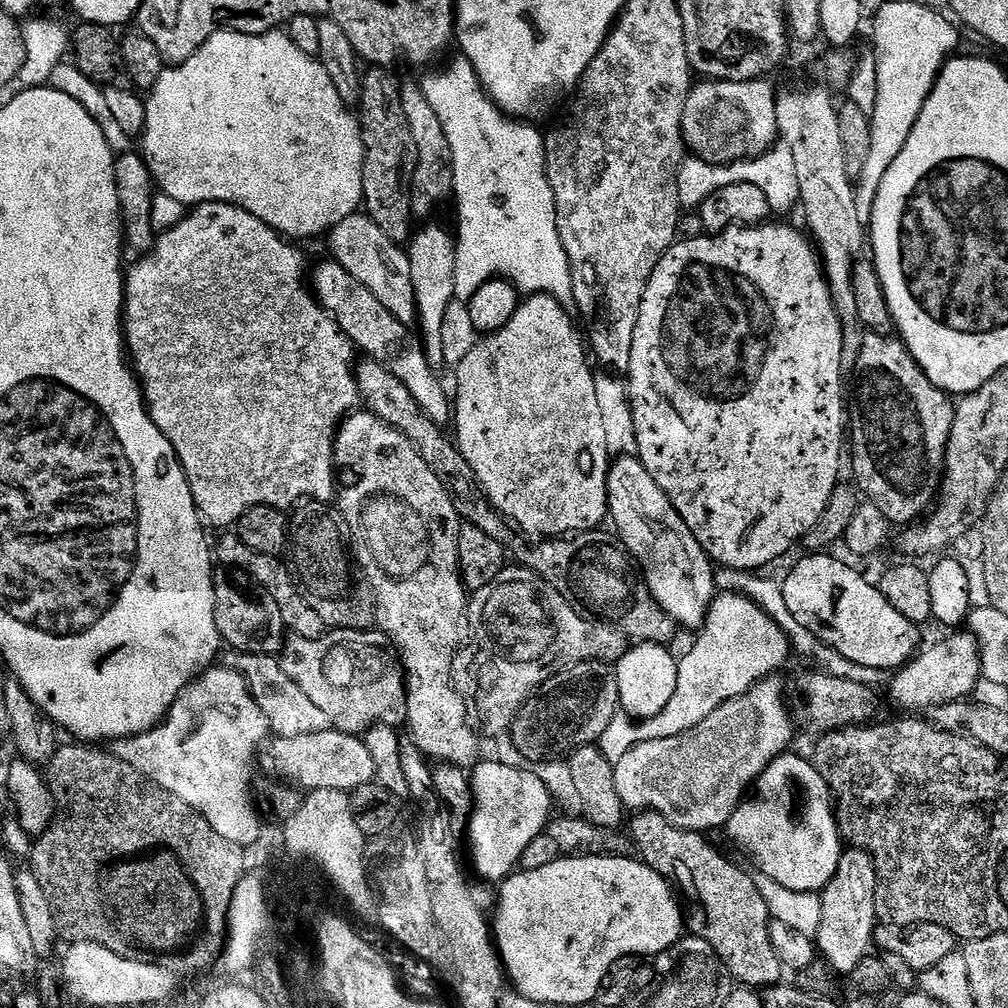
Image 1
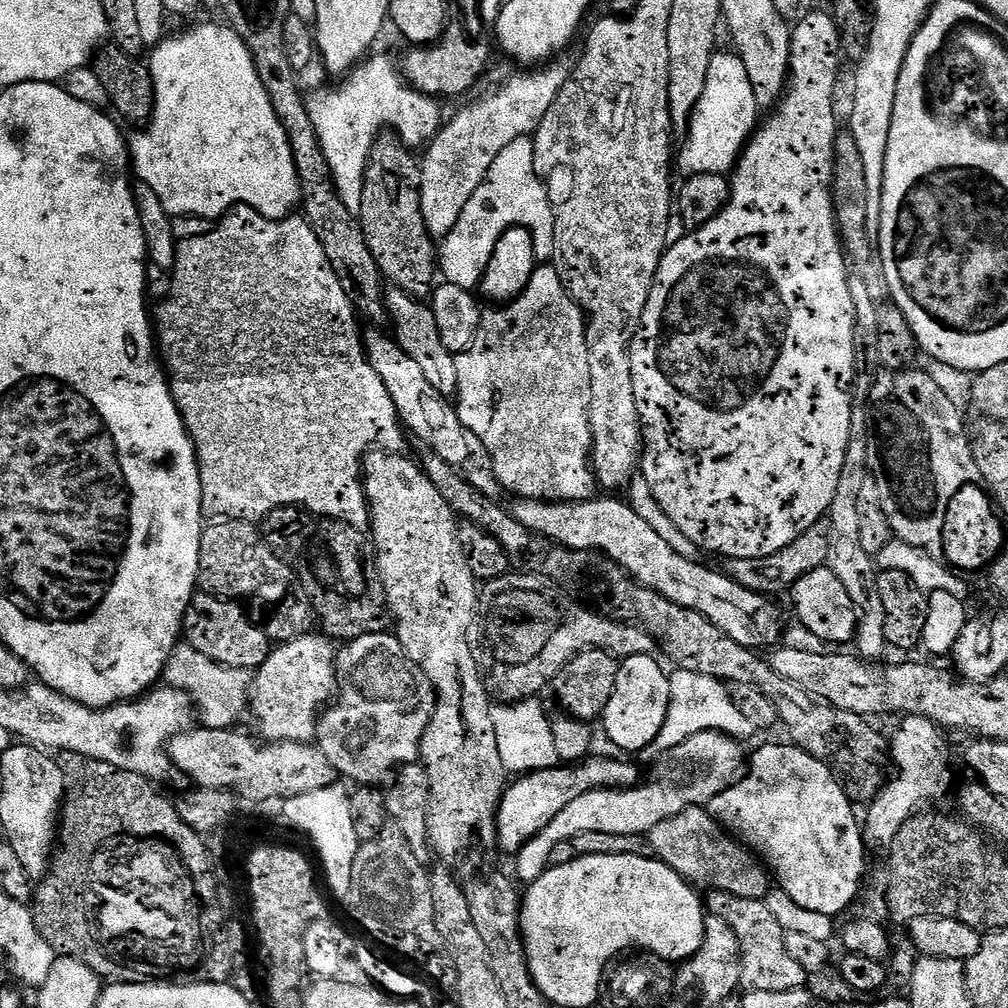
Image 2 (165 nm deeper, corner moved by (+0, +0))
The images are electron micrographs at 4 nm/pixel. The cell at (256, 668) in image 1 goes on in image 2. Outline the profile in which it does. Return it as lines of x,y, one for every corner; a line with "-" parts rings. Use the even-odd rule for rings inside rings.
181,642
176,645
175,651
172,652
168,659
168,665
164,667
163,683
170,688
182,690
189,698
192,699
195,711
198,713
198,720
206,728
227,728
235,729
236,724
243,718
244,714
249,711
249,697
252,691
253,673
243,668
227,668
210,658
206,654
198,654
194,646
187,642

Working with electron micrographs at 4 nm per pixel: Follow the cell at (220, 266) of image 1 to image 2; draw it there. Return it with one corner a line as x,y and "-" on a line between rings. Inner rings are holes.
238,204
219,217
216,226
213,232
204,232
189,240
181,239
177,243
176,266
170,273
172,289
169,290
168,297
154,308
154,336
158,341
162,367
168,377
168,388
172,391
181,418
184,419
188,437
196,448
203,515
212,516
208,518
260,522
275,508
295,505
303,506
317,517
328,516
324,518
361,530
367,529
370,513
368,500
364,496
362,461
377,446
386,452
403,453
406,432
390,398
390,390
386,390
382,378
378,378
378,370
374,370
364,351
362,328
356,325
358,313
350,298
346,298
346,290
342,290
342,282
338,282
322,250
322,242
318,242
308,221
299,215
293,214
286,220
267,220
250,206

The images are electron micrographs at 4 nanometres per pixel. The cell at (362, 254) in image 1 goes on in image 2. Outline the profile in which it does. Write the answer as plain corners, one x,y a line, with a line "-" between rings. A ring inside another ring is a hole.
393,286
385,291
384,301
388,307
388,319
396,343
402,346
402,350
406,350
406,354
410,354
410,358
414,358
414,362
418,362
422,374
430,381
430,386
438,390
440,396
455,397
458,386
456,356
446,350
446,346
442,346
442,338
438,335
438,322
434,322
431,307
425,301
415,300
410,294

